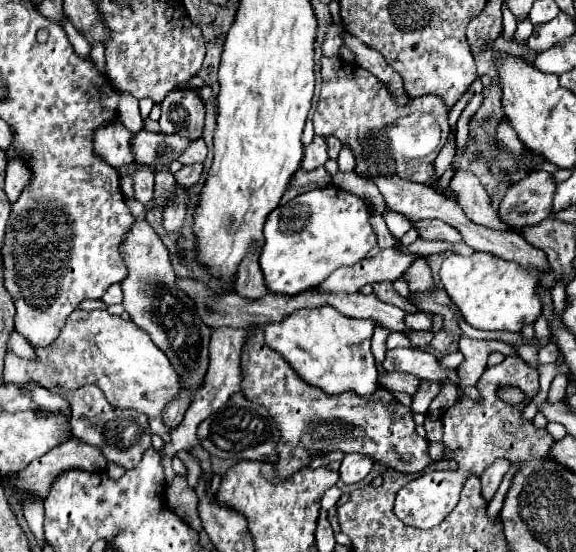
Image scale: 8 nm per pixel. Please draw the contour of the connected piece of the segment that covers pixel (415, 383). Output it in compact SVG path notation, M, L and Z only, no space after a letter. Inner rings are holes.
M379 373L379 387L387 391L399 391L407 395L415 395L419 387L419 377L409 375L409 373Z

